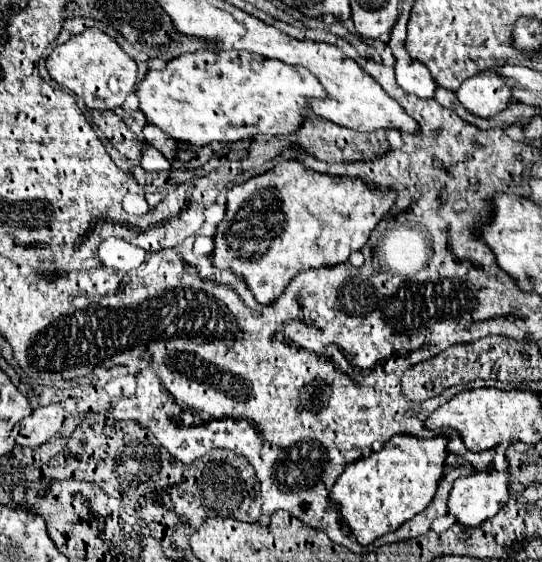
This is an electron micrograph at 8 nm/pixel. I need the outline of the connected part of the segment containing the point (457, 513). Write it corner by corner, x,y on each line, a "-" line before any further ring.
479,471
467,477
459,477
453,483
447,501
447,513
455,517
463,527
479,527
483,521
497,515
497,511
509,501
507,493
507,471

